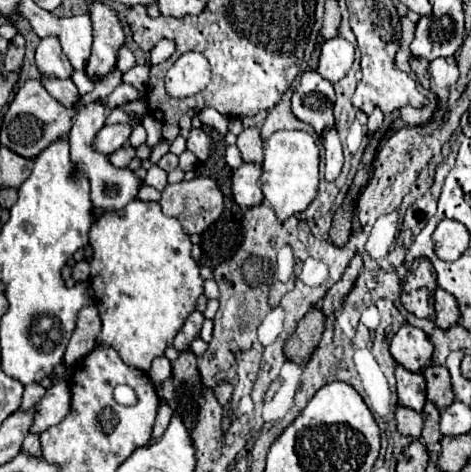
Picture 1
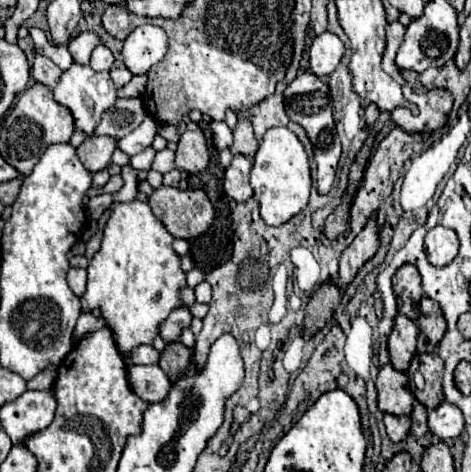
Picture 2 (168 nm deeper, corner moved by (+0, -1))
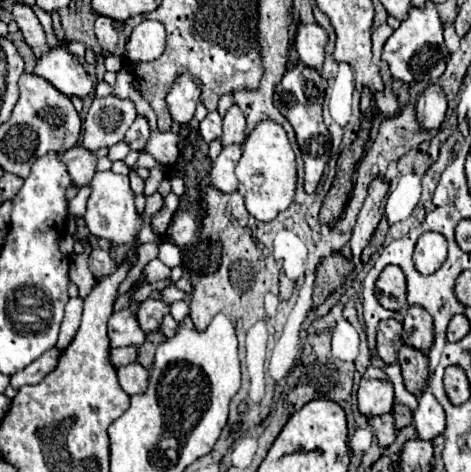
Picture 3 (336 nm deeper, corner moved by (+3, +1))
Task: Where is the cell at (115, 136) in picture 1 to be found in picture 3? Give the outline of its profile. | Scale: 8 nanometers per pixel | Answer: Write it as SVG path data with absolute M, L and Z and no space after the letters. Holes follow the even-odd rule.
M74 146L68 152L62 154L62 160L68 164L68 172L74 180L74 186L86 186L92 182L92 176L96 172L96 154L84 146Z

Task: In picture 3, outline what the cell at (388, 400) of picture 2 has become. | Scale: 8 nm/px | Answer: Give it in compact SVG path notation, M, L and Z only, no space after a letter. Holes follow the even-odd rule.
M370 366L358 388L358 408L364 416L380 416L388 414L394 408L394 388L388 376L384 376L382 368Z

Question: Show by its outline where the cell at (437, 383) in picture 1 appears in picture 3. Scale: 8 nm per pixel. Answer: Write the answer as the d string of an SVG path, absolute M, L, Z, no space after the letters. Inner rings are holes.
M402 344L400 350L398 350L398 362L402 366L402 376L404 376L404 386L408 392L412 392L414 396L420 396L424 392L424 388L428 386L428 358L408 346L408 344Z

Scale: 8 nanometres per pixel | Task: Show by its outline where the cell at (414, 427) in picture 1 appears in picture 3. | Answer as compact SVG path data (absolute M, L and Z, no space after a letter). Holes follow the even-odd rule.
M384 414L384 416L374 416L370 418L370 424L374 426L376 430L376 436L378 436L378 444L380 446L390 446L394 440L396 440L396 426L394 426L394 420L392 420L392 414Z

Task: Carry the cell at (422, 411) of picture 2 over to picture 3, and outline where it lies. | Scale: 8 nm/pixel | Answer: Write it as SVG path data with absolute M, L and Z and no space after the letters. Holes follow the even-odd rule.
M394 404L394 420L396 420L396 428L404 428L404 426L410 426L412 424L412 410L404 404Z

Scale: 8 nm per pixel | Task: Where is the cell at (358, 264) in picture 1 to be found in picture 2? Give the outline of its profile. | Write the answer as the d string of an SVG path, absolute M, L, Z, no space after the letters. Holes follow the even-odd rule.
M377 216L369 218L365 228L357 234L357 238L343 250L341 262L339 262L339 286L347 286L357 270L379 250L379 232L381 224Z

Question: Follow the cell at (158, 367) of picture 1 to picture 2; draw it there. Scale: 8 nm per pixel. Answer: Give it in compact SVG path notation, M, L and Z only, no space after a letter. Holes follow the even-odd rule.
M143 344L143 346L137 346L135 350L131 350L123 360L125 360L127 366L133 366L133 364L157 364L159 362L159 352L153 346Z

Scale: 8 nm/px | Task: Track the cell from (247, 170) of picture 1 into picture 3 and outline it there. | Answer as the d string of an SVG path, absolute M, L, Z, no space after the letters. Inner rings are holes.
M226 146L220 156L214 160L214 166L212 166L212 172L210 172L210 180L212 180L212 186L216 186L218 190L222 192L236 192L240 182L236 180L236 164L240 162L240 156L242 156L242 150L240 146Z

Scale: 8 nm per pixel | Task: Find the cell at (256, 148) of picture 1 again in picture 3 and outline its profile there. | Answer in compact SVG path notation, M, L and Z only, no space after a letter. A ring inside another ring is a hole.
M234 104L224 116L224 132L222 132L222 138L220 138L222 146L228 146L228 144L238 144L240 146L246 138L248 138L248 134L246 134L244 114Z

